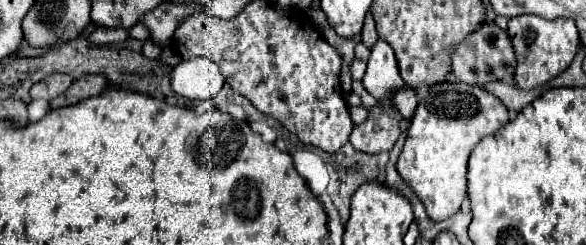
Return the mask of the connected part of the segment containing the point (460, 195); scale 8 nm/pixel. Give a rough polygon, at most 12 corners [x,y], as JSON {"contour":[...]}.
{"contour":[[478,85],[420,99],[396,167],[430,219],[460,211],[472,147],[508,121]]}

